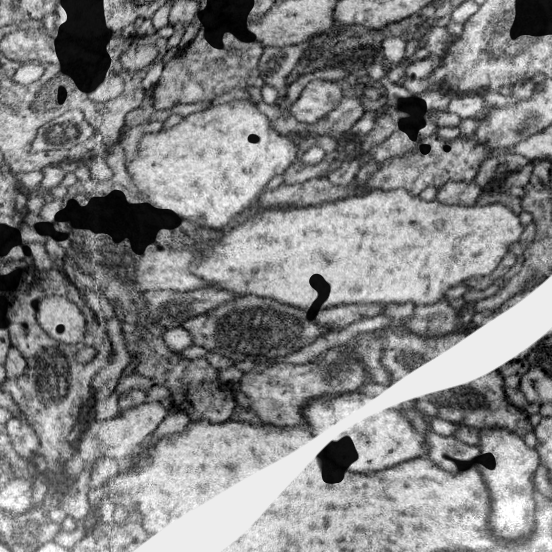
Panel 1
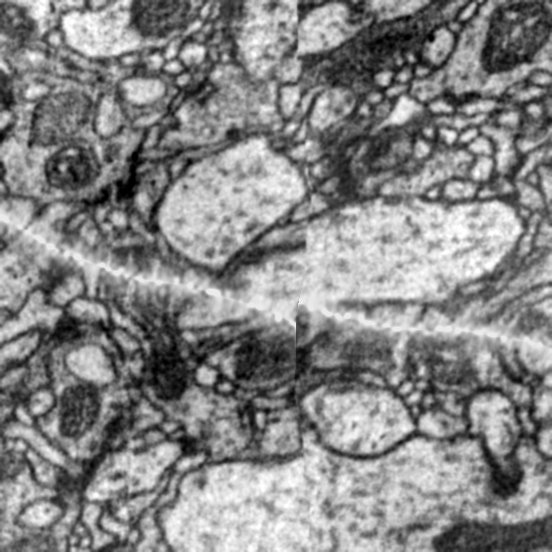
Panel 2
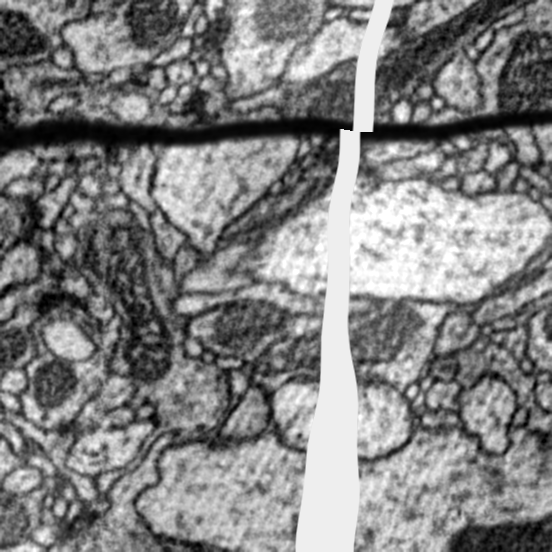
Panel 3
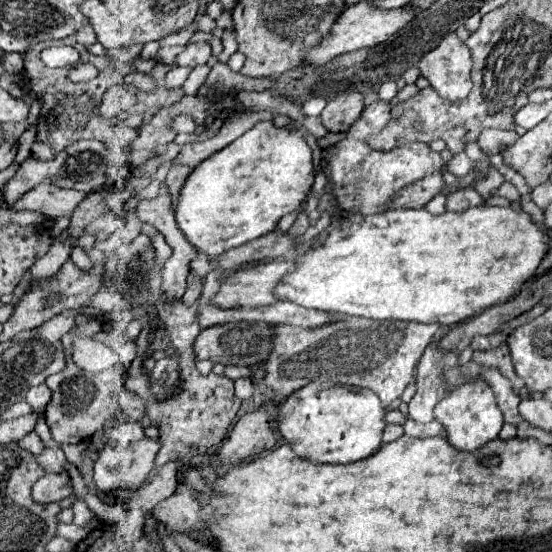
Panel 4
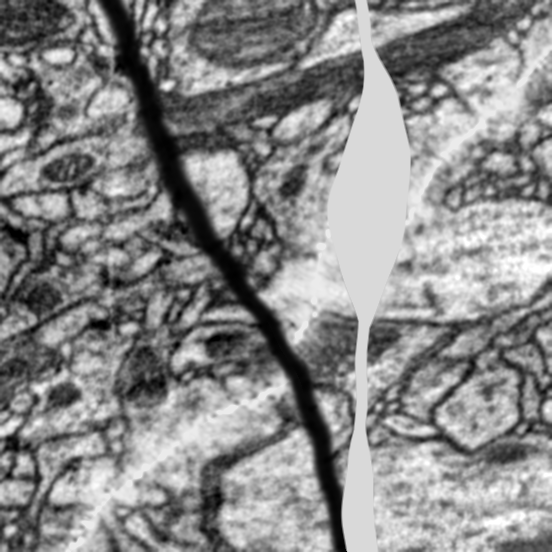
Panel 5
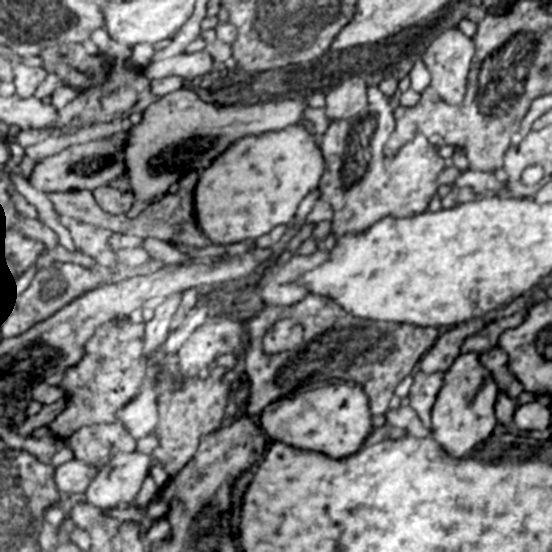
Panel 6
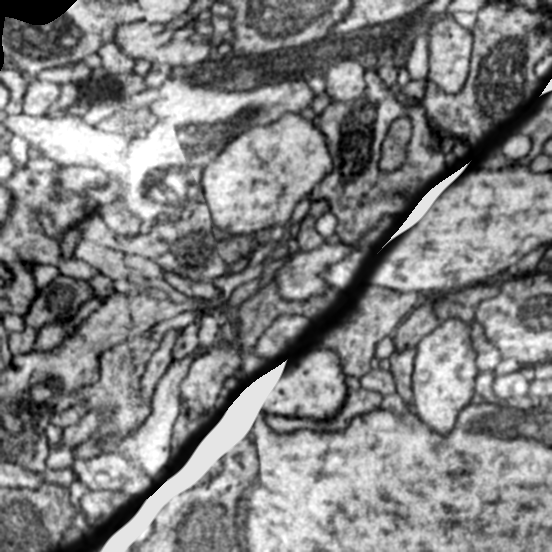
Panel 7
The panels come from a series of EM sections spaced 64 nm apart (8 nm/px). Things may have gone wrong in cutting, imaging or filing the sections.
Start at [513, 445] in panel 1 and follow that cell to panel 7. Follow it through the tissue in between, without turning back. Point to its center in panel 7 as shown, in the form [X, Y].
[445, 372]

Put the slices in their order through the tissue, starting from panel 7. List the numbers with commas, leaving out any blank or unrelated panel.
7, 6, 5, 4, 3, 2, 1

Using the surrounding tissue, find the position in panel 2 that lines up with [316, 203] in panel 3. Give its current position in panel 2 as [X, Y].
[321, 222]

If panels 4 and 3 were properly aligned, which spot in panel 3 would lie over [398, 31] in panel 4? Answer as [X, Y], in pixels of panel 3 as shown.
[407, 42]

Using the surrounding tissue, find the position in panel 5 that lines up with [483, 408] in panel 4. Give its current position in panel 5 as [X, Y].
[504, 405]

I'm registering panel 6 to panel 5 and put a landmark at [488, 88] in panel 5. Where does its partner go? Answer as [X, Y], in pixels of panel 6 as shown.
[451, 78]

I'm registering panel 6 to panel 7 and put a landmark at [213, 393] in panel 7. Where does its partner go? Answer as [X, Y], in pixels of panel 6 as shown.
[200, 367]

